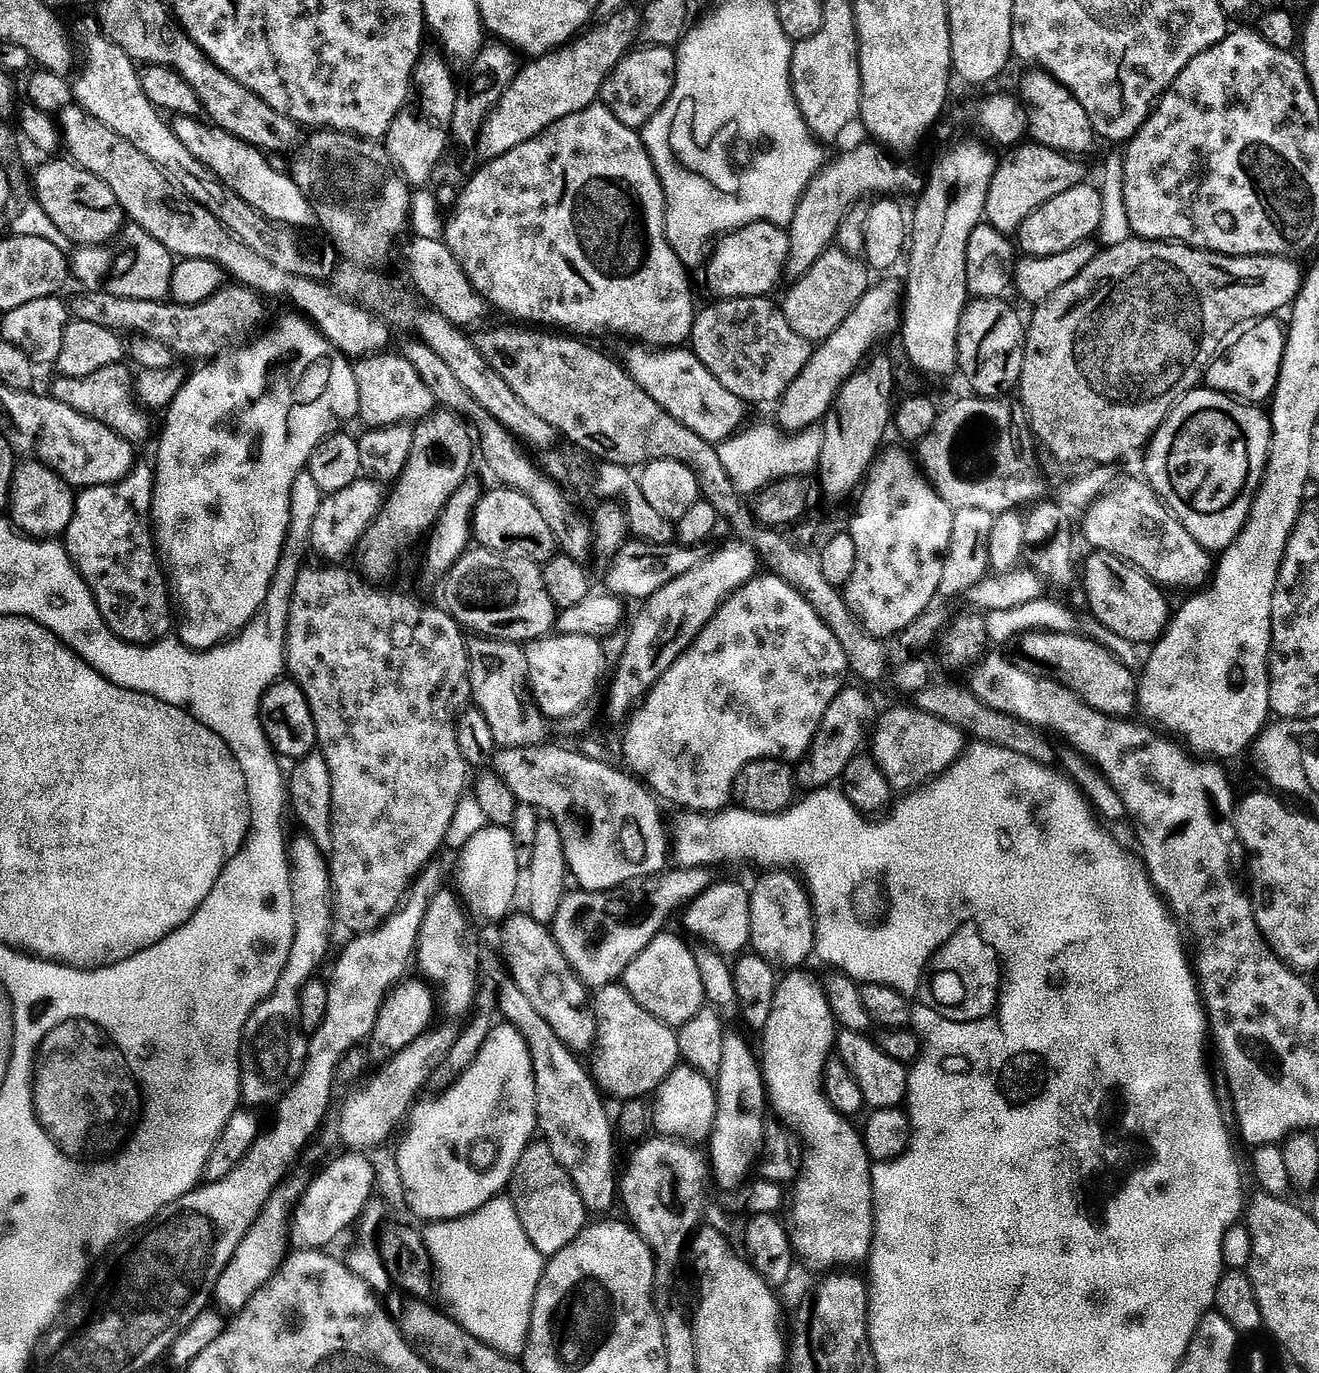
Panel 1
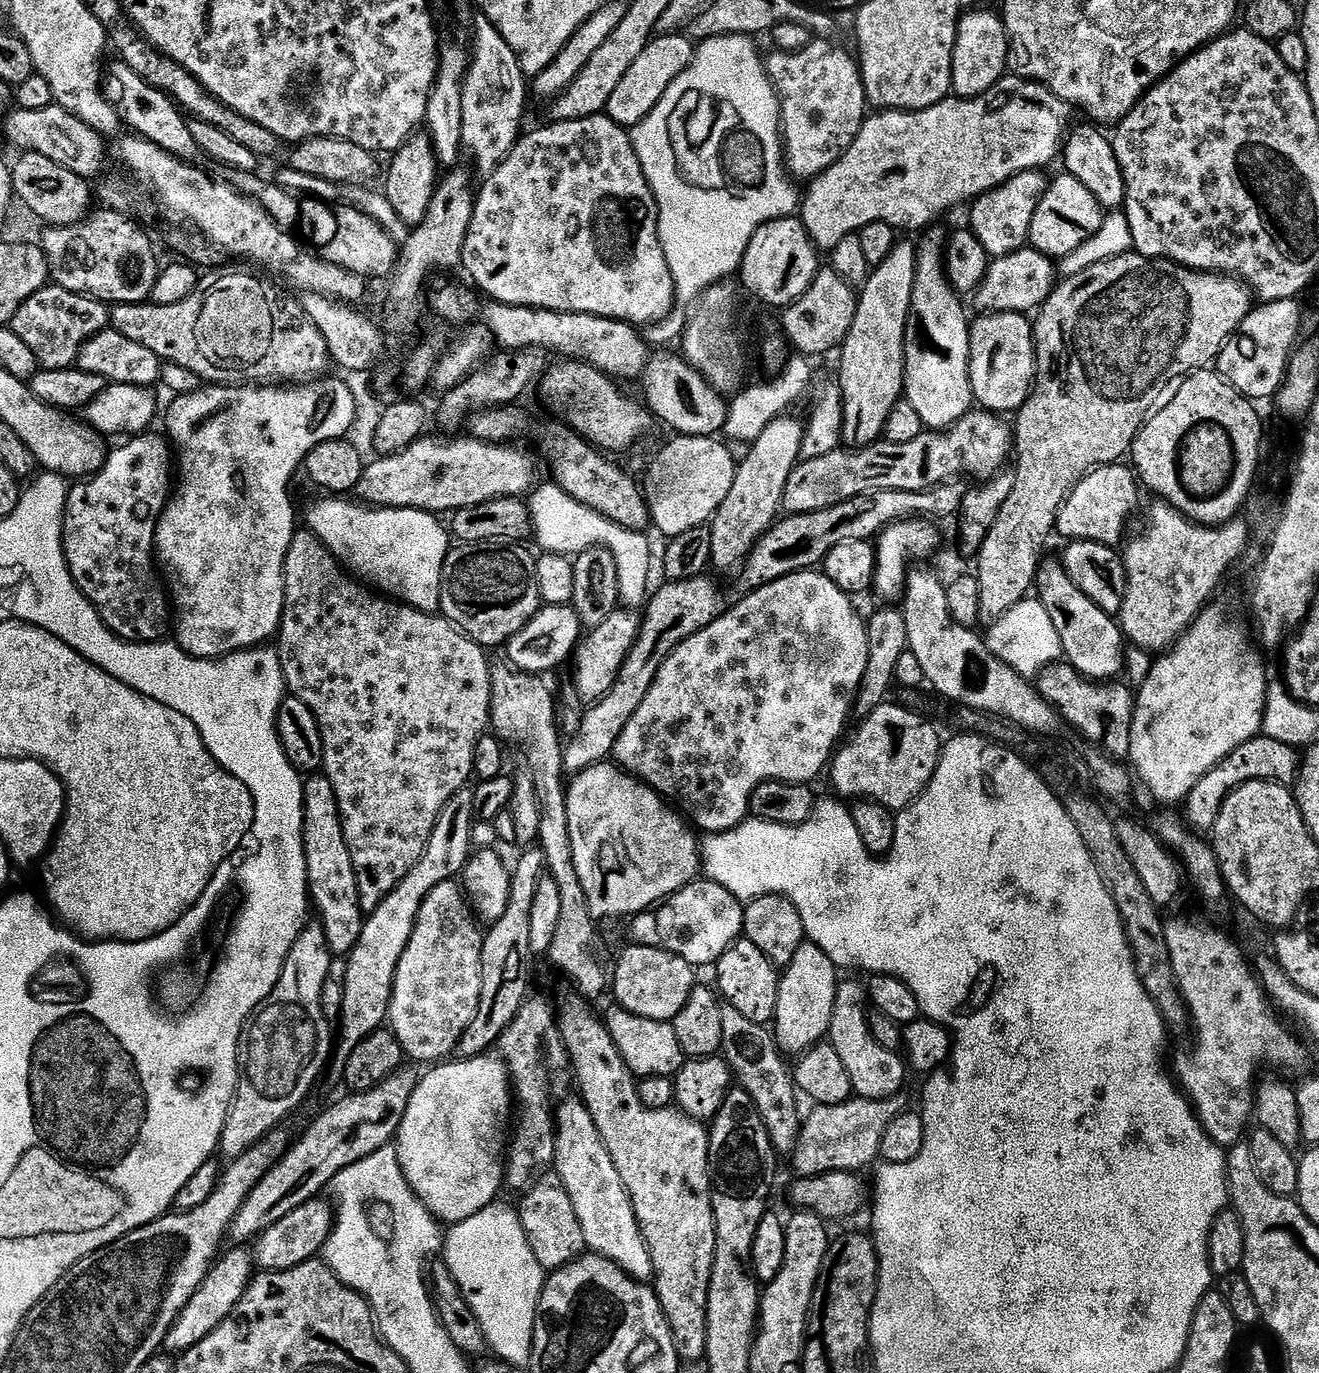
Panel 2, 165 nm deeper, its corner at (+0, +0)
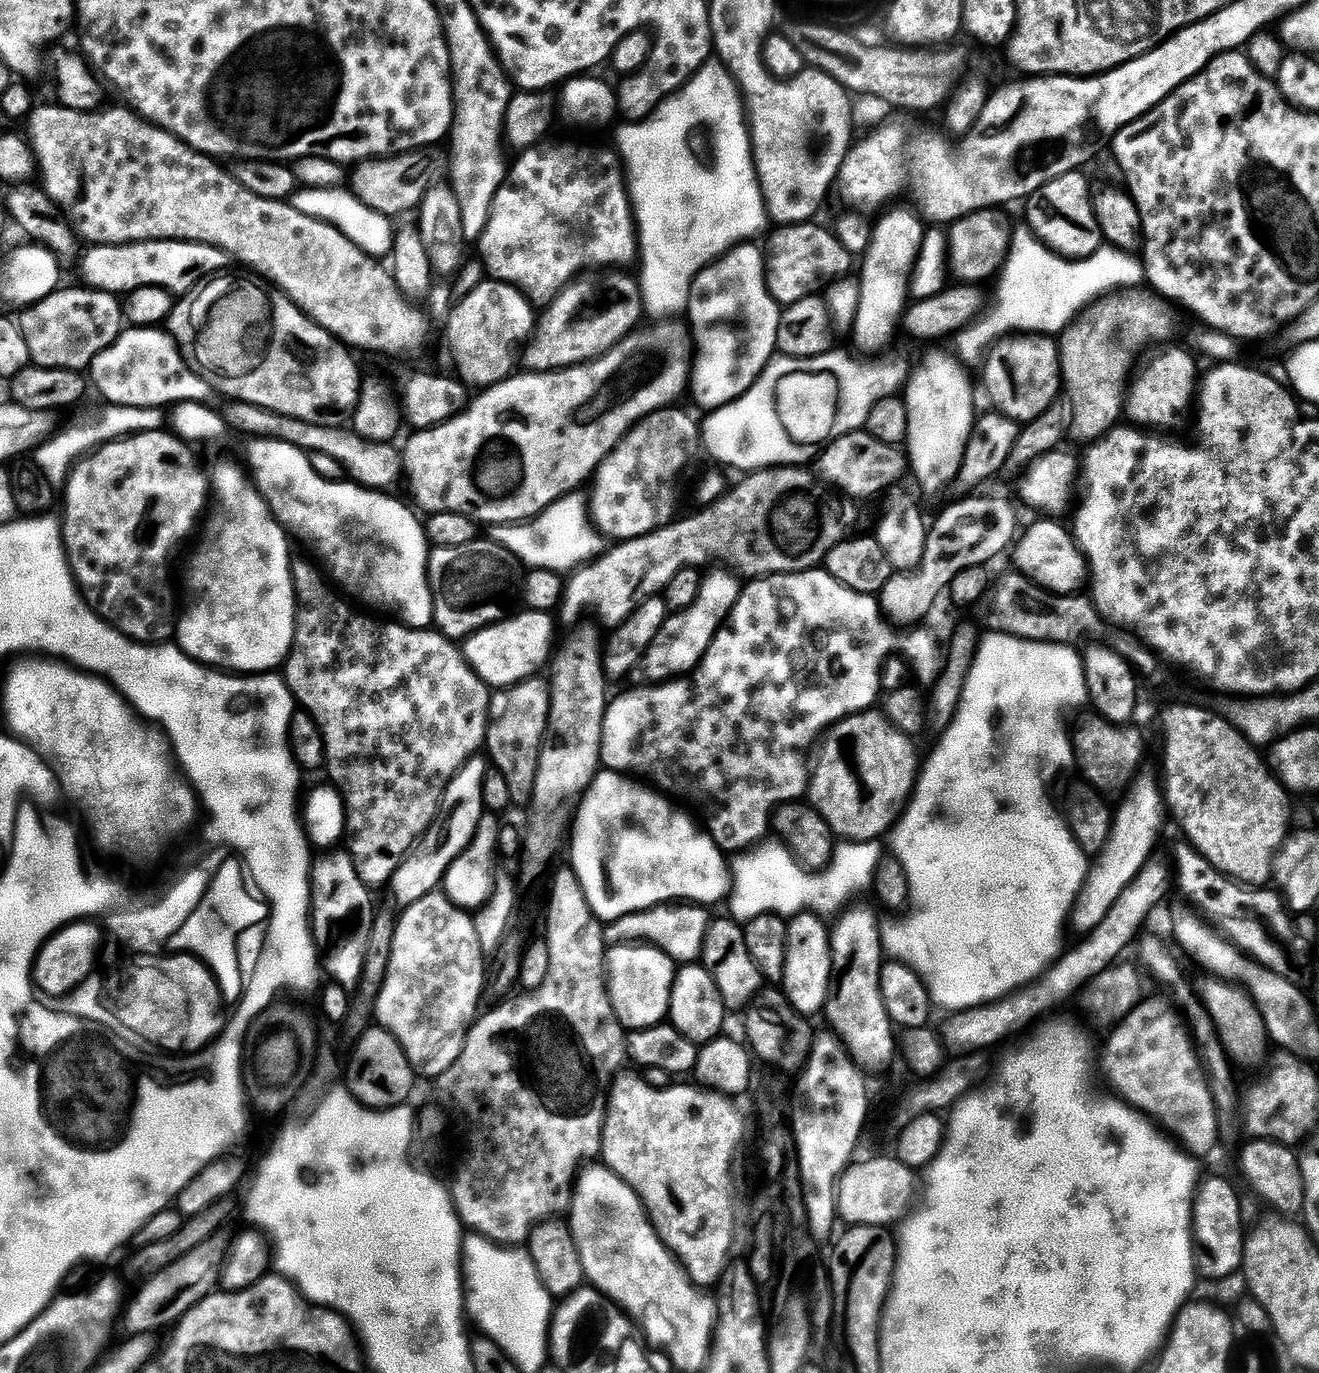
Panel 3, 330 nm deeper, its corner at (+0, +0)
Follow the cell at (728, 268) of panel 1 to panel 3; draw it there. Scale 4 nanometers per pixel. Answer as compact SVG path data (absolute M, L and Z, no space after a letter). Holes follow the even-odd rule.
M816 222L790 224L775 230L777 232L769 238L766 247L766 271L770 294L781 306L798 302L817 290L824 290L833 280L847 277L853 271L854 256L844 248L835 231L827 232Z

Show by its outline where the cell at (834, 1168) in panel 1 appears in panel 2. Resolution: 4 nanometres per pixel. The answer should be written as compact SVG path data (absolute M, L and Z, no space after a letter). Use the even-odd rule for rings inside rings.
M801 944L780 977L774 1035L782 1053L803 1054L827 1037L830 1018L834 1014L837 983L836 964L830 962L830 958L826 958L826 954L817 944Z

